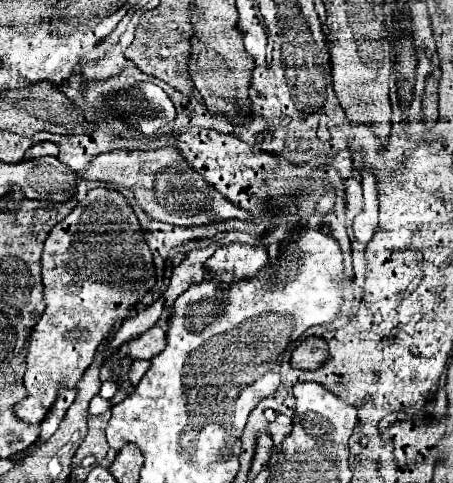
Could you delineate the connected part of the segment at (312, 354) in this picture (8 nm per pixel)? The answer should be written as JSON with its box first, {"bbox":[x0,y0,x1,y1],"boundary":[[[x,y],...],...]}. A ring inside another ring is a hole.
{"bbox":[291,336,327,370],"boundary":[[[309,336],[305,338],[291,354],[291,366],[299,370],[313,370],[321,366],[327,358],[327,346],[323,338]]]}

